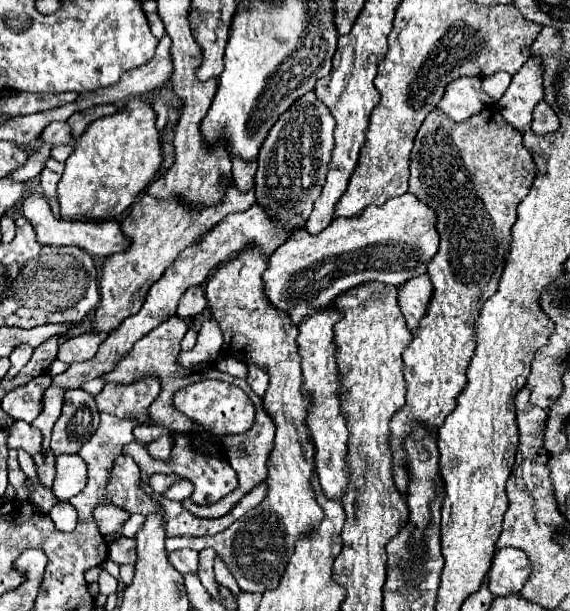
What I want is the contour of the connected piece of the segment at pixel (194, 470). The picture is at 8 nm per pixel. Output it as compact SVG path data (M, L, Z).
M173 433L173 453L171 453L171 461L161 461L153 459L147 452L147 449L144 445L133 441L129 445L125 445L123 449L125 455L131 455L141 473L143 473L143 479L149 481L155 473L175 473L179 477L187 477L191 479L191 483L195 485L195 491L191 495L191 499L199 505L211 505L219 499L223 499L225 495L233 493L237 489L237 475L235 471L229 464L227 459L221 459L221 455L207 455L207 453L199 453L193 445L193 441L189 441L187 435L183 433Z

